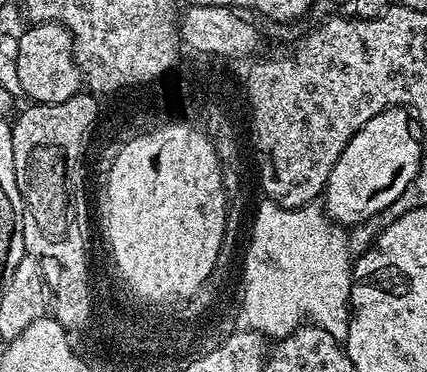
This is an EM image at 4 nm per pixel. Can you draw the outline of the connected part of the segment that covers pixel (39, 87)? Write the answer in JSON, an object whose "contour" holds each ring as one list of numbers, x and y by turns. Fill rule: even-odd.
{"contour":[[55,21,34,23,23,33,17,34,20,52,16,59,16,72,20,75,20,87,31,102,64,103,80,92,83,80,81,73,74,73,74,61,70,61,70,40,72,35]]}

